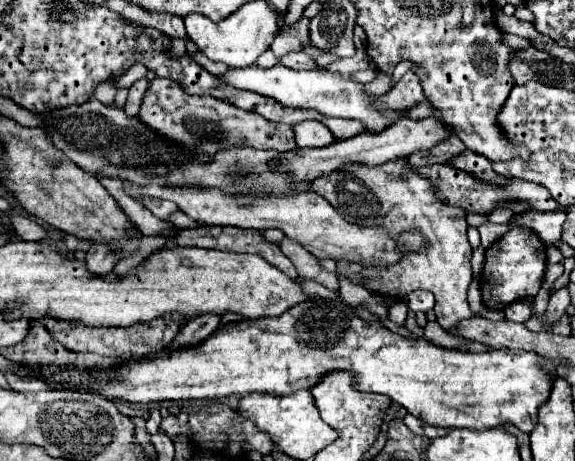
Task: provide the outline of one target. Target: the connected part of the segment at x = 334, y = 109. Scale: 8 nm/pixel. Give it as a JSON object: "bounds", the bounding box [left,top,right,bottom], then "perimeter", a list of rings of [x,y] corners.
{"bounds":[221,64,441,132],"perimeter":[[[255,64],[243,70],[229,70],[225,76],[221,76],[227,84],[231,84],[233,88],[239,90],[249,90],[249,92],[257,92],[261,96],[269,96],[277,102],[281,102],[283,106],[293,106],[293,108],[313,108],[325,116],[337,116],[337,118],[353,118],[359,120],[363,124],[367,124],[369,132],[381,132],[385,130],[389,124],[397,122],[399,118],[413,118],[413,120],[421,120],[421,118],[439,118],[441,116],[433,110],[433,106],[423,100],[419,106],[407,110],[407,112],[379,112],[373,108],[373,96],[367,96],[363,92],[363,84],[353,82],[349,76],[341,76],[341,74],[331,74],[331,72],[321,72],[321,70],[291,70],[285,68],[281,64],[263,70],[257,68]]]}

